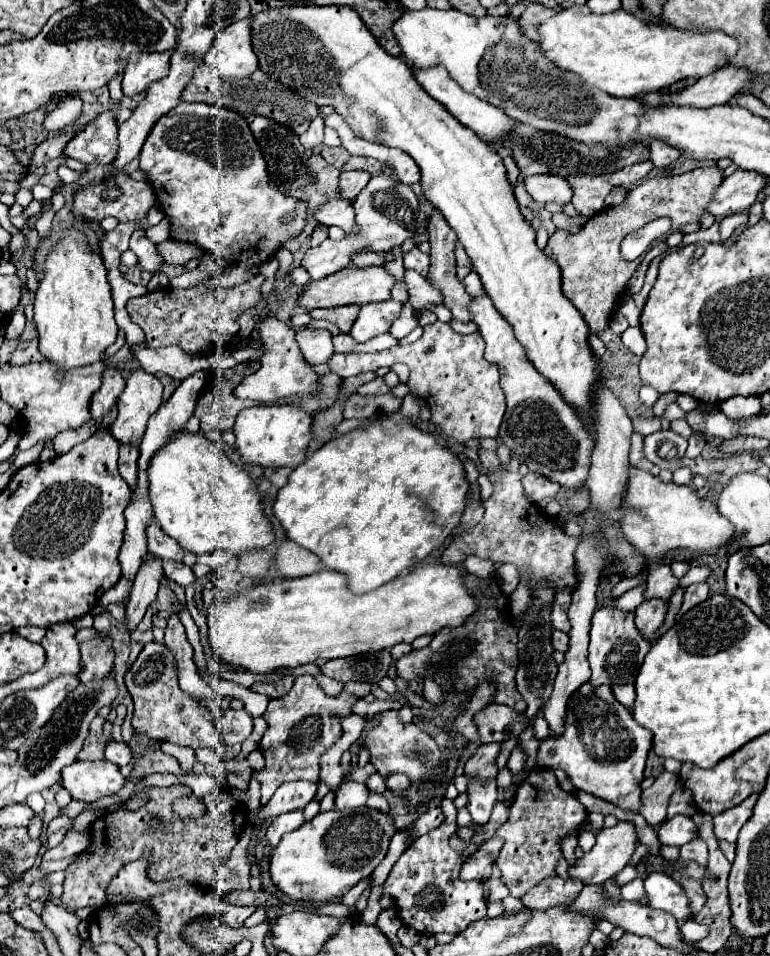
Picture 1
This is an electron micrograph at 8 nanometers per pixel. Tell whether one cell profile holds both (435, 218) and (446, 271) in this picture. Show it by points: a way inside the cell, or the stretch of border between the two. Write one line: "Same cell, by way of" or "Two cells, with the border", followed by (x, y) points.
Same cell, by way of (440, 245)

